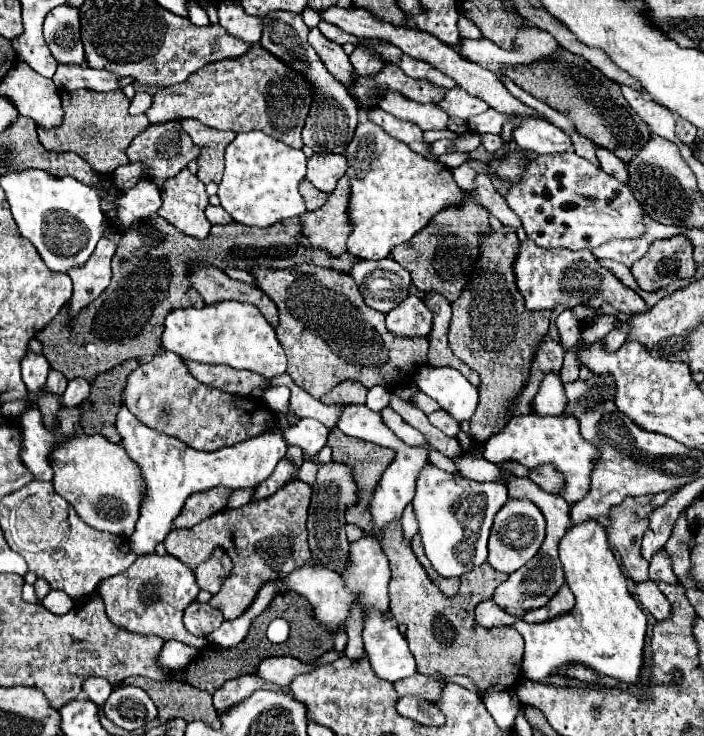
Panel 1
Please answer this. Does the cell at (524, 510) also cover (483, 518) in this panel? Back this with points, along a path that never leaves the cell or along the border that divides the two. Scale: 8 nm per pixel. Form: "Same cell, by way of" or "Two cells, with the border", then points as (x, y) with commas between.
Two cells, with the border (487, 562), (488, 540), (494, 518), (499, 509), (510, 498)

